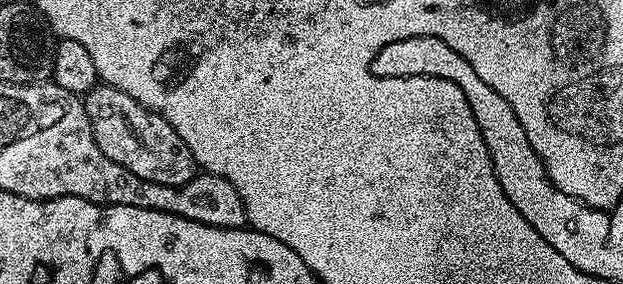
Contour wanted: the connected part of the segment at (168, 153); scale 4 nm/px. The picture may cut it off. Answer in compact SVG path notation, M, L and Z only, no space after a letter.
M103 82L84 96L84 102L96 145L100 145L100 153L108 161L116 161L128 173L136 173L144 181L156 181L156 185L179 187L194 179L199 165L192 157L192 149L184 145L180 133L168 125L163 115L157 115L140 105L140 101L128 97L128 93L120 93L120 89Z

